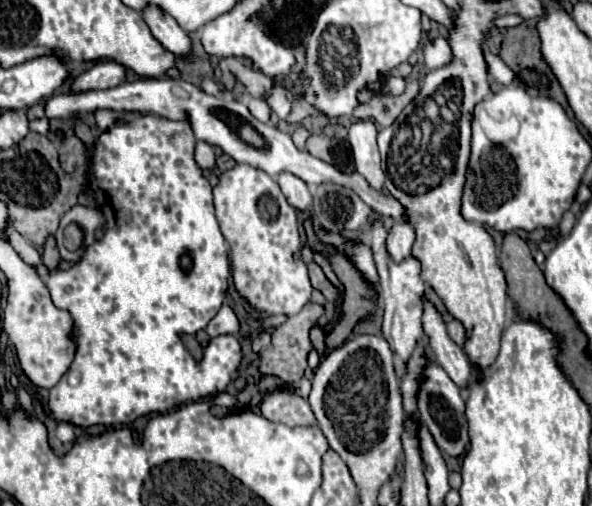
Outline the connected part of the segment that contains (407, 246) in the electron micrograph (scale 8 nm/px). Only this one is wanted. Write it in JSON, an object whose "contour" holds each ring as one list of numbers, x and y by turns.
{"contour":[[401,220,391,226,389,254,393,254,393,258,405,258,405,254,411,254,413,242,415,242,415,228,407,220]]}

